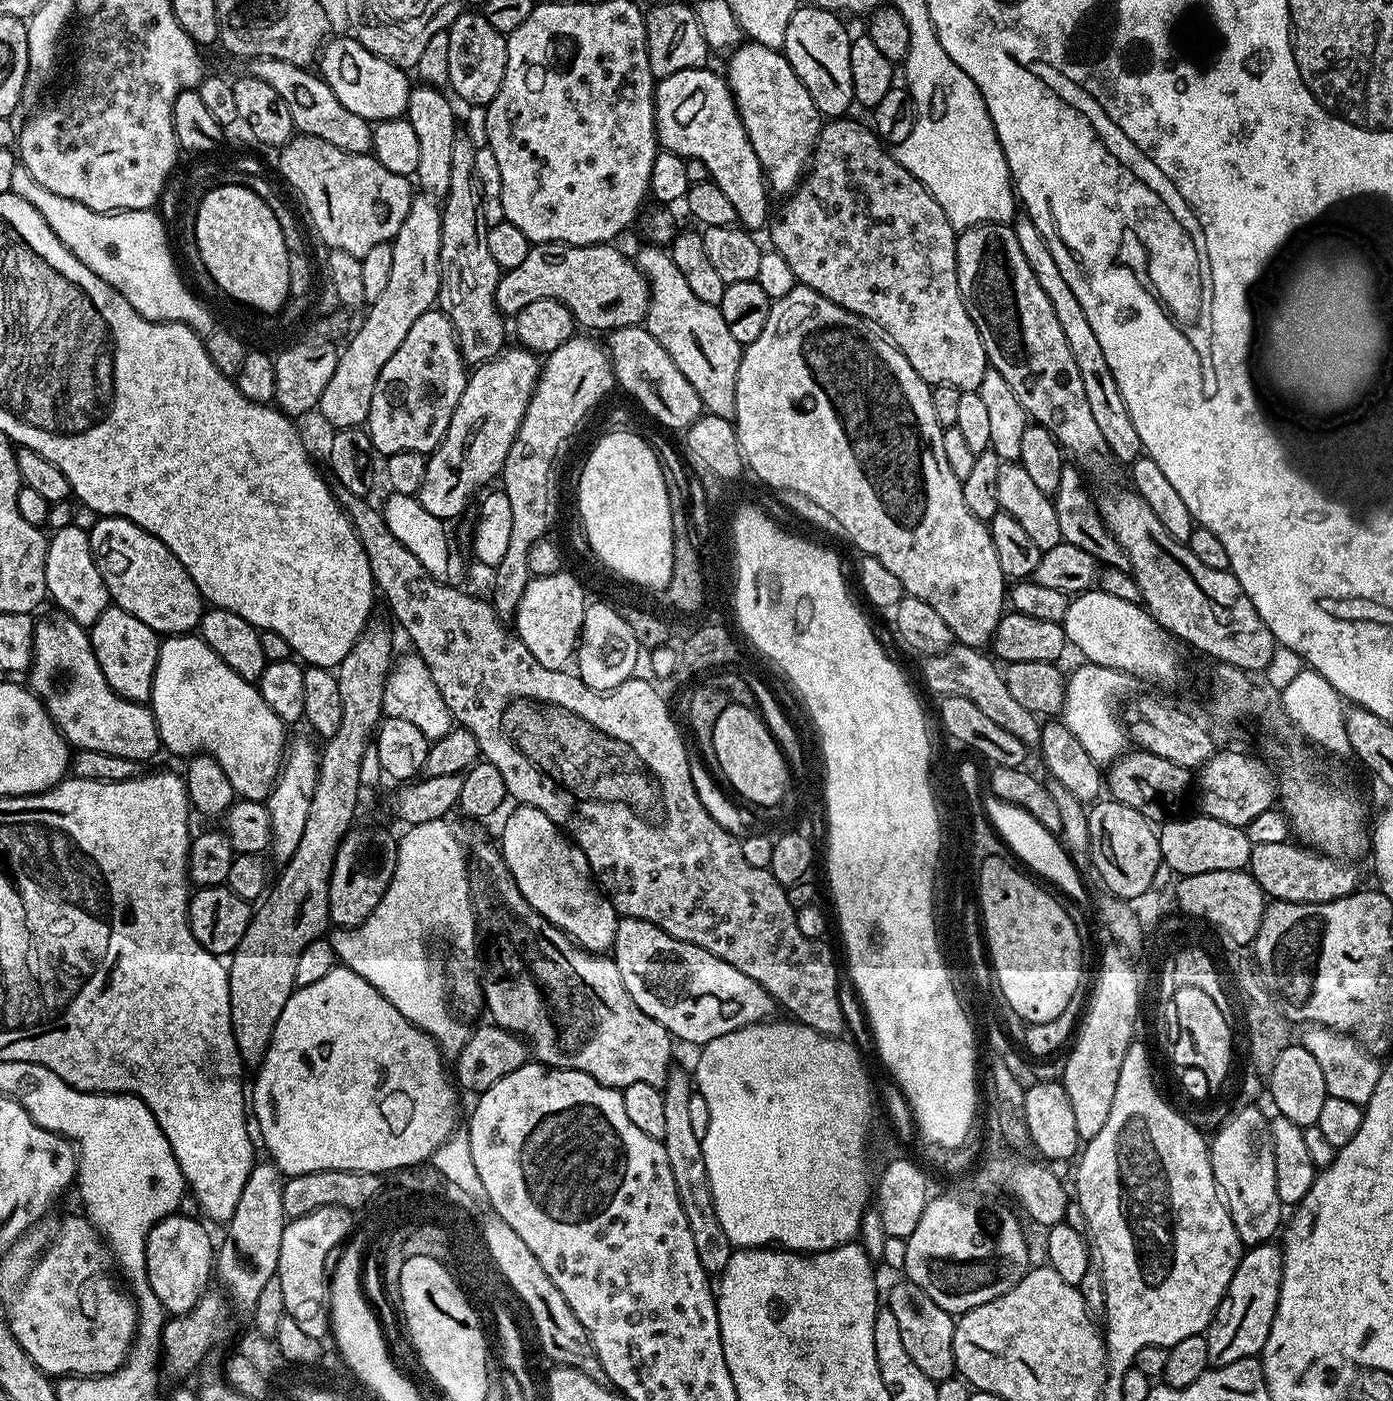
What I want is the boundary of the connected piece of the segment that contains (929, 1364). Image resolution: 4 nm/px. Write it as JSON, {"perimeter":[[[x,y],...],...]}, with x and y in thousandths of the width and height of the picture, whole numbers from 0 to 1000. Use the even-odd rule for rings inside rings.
{"perimeter":[[[647,913],[647,916],[643,916],[637,922],[636,932],[645,943],[645,949],[648,949],[648,958],[650,961],[650,966],[656,969],[656,975],[662,978],[662,981],[667,982],[673,986],[684,984],[687,979],[685,968],[685,949],[686,942],[684,937],[676,935],[665,921],[662,921],[654,914]]]}

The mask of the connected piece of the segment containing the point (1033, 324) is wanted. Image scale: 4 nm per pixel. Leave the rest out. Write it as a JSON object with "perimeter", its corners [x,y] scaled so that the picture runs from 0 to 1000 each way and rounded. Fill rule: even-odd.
{"perimeter":[[[710,158],[691,163],[686,170],[686,192],[688,207],[691,210],[699,233],[702,233],[702,238],[709,253],[711,265],[722,270],[731,287],[734,287],[735,293],[743,302],[754,307],[754,310],[760,315],[765,323],[770,323],[772,325],[772,330],[779,338],[794,336],[798,328],[798,323],[794,318],[794,313],[791,313],[785,301],[785,295],[780,285],[774,258],[771,258],[771,253],[768,253],[765,238],[762,238],[762,233],[760,233],[760,224],[757,224],[757,218],[754,218],[751,207],[745,204],[745,198],[742,193],[739,193],[739,187],[737,187],[734,176],[731,176],[729,162],[726,159]]]}

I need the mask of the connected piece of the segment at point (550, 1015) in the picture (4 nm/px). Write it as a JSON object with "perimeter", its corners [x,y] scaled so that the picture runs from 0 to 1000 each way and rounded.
{"perimeter":[[[355,602],[345,602],[342,606],[338,606],[336,611],[336,635],[339,640],[339,649],[342,651],[342,661],[344,667],[346,669],[346,677],[347,674],[347,682],[350,685],[350,697],[347,697],[346,704],[347,707],[347,715],[349,722],[351,722],[352,730],[356,731],[358,734],[362,734],[365,737],[368,737],[370,739],[375,741],[381,751],[387,759],[393,759],[394,762],[411,762],[416,765],[424,767],[430,774],[434,774],[436,777],[444,777],[447,778],[455,772],[467,772],[467,775],[476,777],[477,773],[480,771],[480,767],[483,762],[482,757],[482,745],[483,740],[475,733],[469,727],[465,726],[455,717],[449,703],[447,701],[447,697],[444,695],[444,690],[439,684],[434,681],[426,681],[424,684],[421,684],[421,679],[416,676],[413,671],[410,671],[403,662],[398,662],[395,657],[389,655],[380,644],[374,642],[372,630],[369,630],[369,624],[363,618],[361,610],[359,609],[358,605]]]}

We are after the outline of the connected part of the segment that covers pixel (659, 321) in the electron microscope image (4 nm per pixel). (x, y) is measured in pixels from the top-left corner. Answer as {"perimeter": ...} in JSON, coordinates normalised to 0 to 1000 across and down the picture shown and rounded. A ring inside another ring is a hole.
{"perimeter":[[[474,176],[467,176],[455,183],[468,208],[468,217],[465,219],[464,229],[465,237],[473,244],[475,250],[481,253],[492,273],[498,276],[503,289],[509,295],[525,300],[528,296],[528,273],[533,246],[528,243],[527,238],[524,238],[516,219],[504,216],[504,213],[500,213],[498,207],[495,207],[492,198],[490,198],[490,193],[484,190],[482,179]]]}

